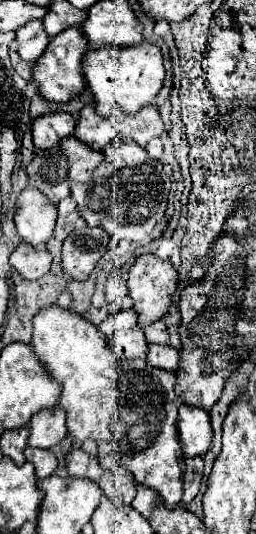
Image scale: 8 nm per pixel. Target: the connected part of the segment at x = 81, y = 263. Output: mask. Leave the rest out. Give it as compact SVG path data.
M82 227L72 231L64 239L62 247L62 267L74 281L86 281L98 263L98 259L106 253L110 237L102 227Z

